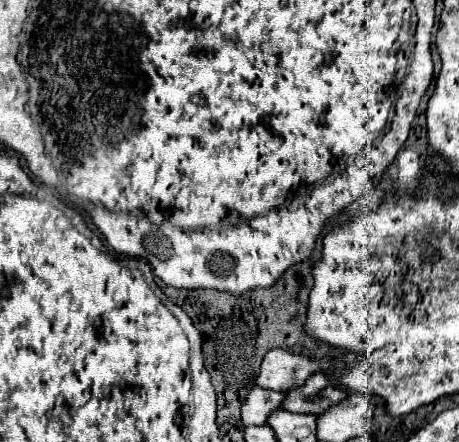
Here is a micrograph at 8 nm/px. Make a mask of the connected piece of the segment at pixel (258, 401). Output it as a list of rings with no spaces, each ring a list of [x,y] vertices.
[[[253,387],[247,401],[241,407],[241,419],[247,425],[265,425],[273,411],[281,409],[285,393]]]

